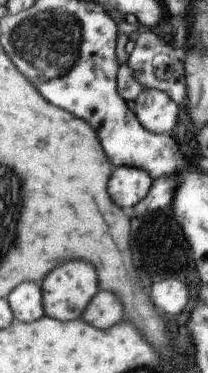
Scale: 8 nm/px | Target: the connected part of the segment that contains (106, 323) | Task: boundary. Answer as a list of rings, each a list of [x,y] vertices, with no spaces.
[[[100,291],[92,299],[81,319],[91,323],[98,329],[107,330],[114,327],[116,323],[120,323],[124,313],[125,309],[122,309],[122,303],[114,293]]]

